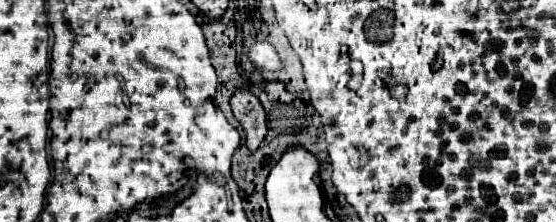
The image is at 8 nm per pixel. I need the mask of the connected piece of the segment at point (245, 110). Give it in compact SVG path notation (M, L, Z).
M237 91L231 97L231 109L233 109L235 119L245 129L245 135L247 135L245 145L251 151L255 151L267 135L267 119L265 119L265 111L259 99L249 91Z

